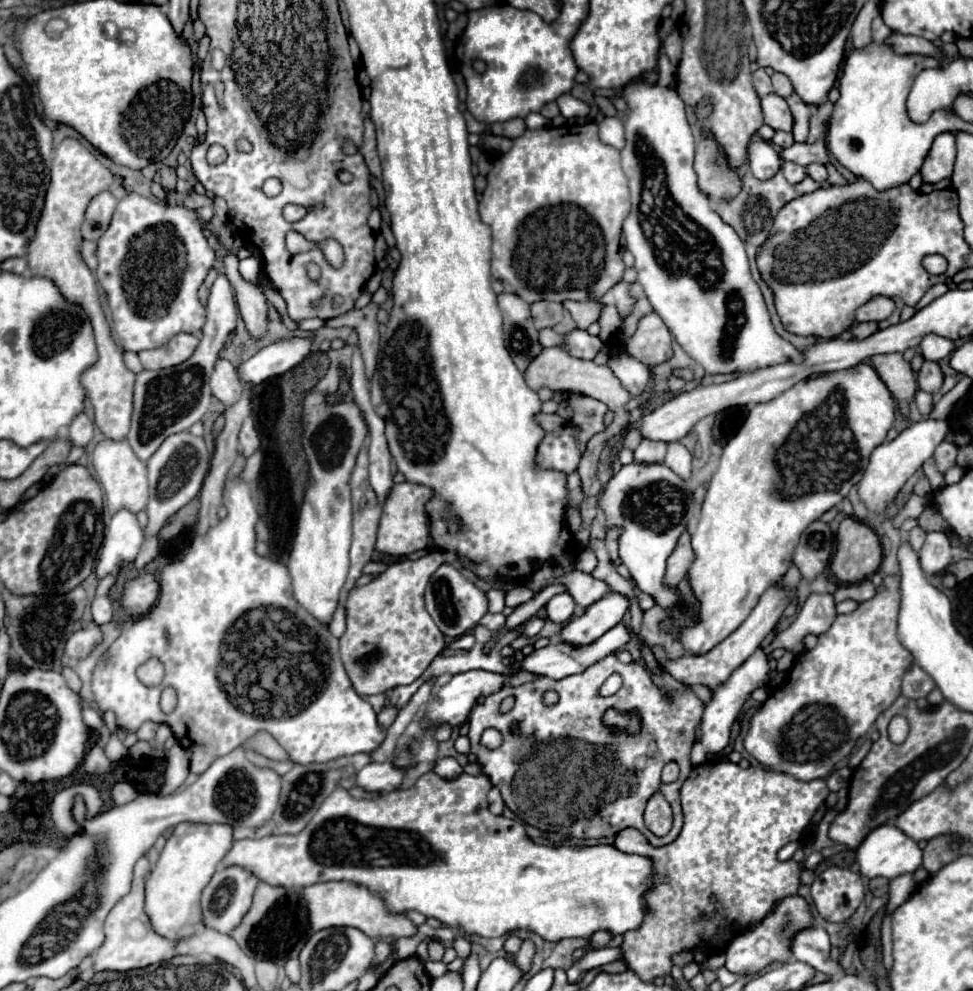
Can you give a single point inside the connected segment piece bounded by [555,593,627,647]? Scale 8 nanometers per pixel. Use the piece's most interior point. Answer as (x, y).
(607, 612)

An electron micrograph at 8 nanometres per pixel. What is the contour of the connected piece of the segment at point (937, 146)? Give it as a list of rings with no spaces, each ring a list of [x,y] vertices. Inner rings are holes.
[[[941,133],[935,137],[933,147],[921,167],[925,183],[939,183],[949,179],[955,163],[955,137],[953,133]]]

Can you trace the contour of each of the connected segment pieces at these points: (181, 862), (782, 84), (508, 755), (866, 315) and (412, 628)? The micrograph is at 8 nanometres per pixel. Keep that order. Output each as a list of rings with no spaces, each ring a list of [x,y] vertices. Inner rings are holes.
[[[181,823],[173,829],[171,837],[167,839],[159,855],[159,861],[155,863],[145,883],[145,911],[153,923],[153,929],[159,935],[167,939],[183,939],[193,933],[193,925],[201,923],[201,905],[199,905],[201,891],[207,887],[221,859],[225,859],[225,855],[229,853],[229,847],[233,847],[233,827],[225,827],[223,823],[211,823],[211,825],[209,823]]]
[[[775,73],[771,79],[773,79],[773,89],[779,97],[789,97],[793,93],[793,85],[791,85],[789,77],[785,77],[783,73]]]
[[[611,653],[611,655],[607,655],[605,659],[593,663],[591,667],[587,667],[583,673],[569,675],[569,677],[565,677],[565,679],[561,679],[561,681],[543,677],[543,679],[537,679],[537,681],[533,681],[533,683],[525,683],[525,685],[521,685],[521,687],[503,687],[501,691],[489,695],[483,703],[475,705],[473,711],[471,711],[471,715],[469,715],[469,725],[471,725],[471,729],[469,729],[469,741],[471,741],[471,753],[477,755],[477,763],[479,763],[481,771],[483,771],[483,773],[491,779],[491,783],[501,791],[505,805],[507,805],[519,819],[523,819],[525,823],[529,823],[529,825],[533,825],[533,827],[537,827],[537,829],[543,829],[543,831],[557,831],[557,833],[571,835],[571,837],[595,837],[595,839],[615,835],[615,833],[619,833],[619,831],[623,831],[623,829],[627,829],[627,827],[635,827],[635,829],[639,829],[639,831],[649,839],[651,845],[663,847],[663,845],[669,845],[669,843],[679,835],[681,825],[683,825],[681,803],[679,803],[679,789],[681,789],[683,781],[687,779],[687,775],[689,775],[689,771],[691,771],[691,759],[689,759],[689,757],[691,757],[691,747],[693,747],[693,743],[695,743],[693,729],[695,729],[695,725],[701,721],[701,715],[703,715],[703,705],[701,705],[701,701],[695,697],[695,693],[677,693],[677,695],[673,695],[673,693],[669,693],[669,691],[663,691],[663,689],[659,689],[659,687],[653,685],[651,675],[649,675],[649,671],[647,671],[643,665],[639,665],[639,663],[635,663],[635,661],[633,661],[633,663],[621,663],[621,661]],[[611,673],[619,673],[619,675],[623,677],[623,687],[621,687],[615,695],[611,695],[611,697],[599,697],[599,687],[605,683],[605,679],[607,679]],[[547,689],[555,689],[555,691],[559,693],[559,703],[553,705],[553,707],[545,707],[545,705],[543,705],[543,693],[545,693]],[[509,695],[515,697],[515,707],[513,707],[507,715],[499,715],[499,713],[497,713],[499,703],[501,703],[505,697],[509,697]],[[607,707],[617,707],[619,711],[629,711],[629,709],[641,711],[641,715],[643,715],[641,733],[639,733],[639,735],[627,735],[627,733],[621,733],[621,731],[617,731],[617,729],[607,729],[607,727],[603,727],[603,725],[601,725],[601,717],[603,717],[603,713],[605,713]],[[487,727],[495,727],[495,729],[499,729],[499,731],[503,733],[503,745],[501,745],[499,749],[493,749],[493,751],[491,751],[491,749],[485,749],[485,747],[479,745],[479,737],[481,737],[481,733],[483,733]],[[669,761],[675,761],[675,763],[679,765],[679,779],[673,781],[673,783],[663,785],[659,777],[661,777],[661,769],[663,769]],[[655,791],[663,791],[665,799],[667,799],[667,801],[671,803],[671,807],[673,807],[673,829],[671,829],[665,837],[653,835],[653,833],[647,829],[647,825],[643,823],[645,803],[647,803],[647,799],[649,799]]]
[[[875,297],[871,299],[869,303],[865,303],[859,311],[857,311],[857,317],[855,317],[855,323],[861,323],[861,321],[885,321],[893,315],[895,311],[895,301],[889,299],[889,297]]]
[[[435,551],[415,561],[397,561],[371,583],[351,589],[345,603],[347,631],[341,637],[341,661],[361,697],[387,693],[393,687],[413,683],[445,649],[445,637],[423,603],[425,585],[443,563],[461,567],[455,553]]]

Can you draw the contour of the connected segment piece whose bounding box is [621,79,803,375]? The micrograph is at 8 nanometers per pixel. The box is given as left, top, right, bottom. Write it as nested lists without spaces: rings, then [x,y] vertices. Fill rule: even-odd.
[[[643,79],[625,87],[623,97],[627,99],[631,113],[625,121],[627,145],[621,151],[623,171],[629,179],[631,189],[631,213],[623,223],[623,235],[627,239],[627,249],[635,255],[635,269],[639,273],[637,281],[643,285],[647,299],[651,301],[655,313],[665,321],[679,345],[705,367],[707,373],[731,373],[731,371],[753,371],[777,363],[801,363],[803,353],[795,349],[789,341],[781,339],[769,319],[759,285],[749,273],[749,261],[745,255],[745,245],[739,235],[721,221],[721,217],[711,209],[711,201],[699,191],[697,175],[693,171],[695,139],[685,117],[685,103],[673,89],[663,89],[659,85],[649,85]],[[639,141],[645,143],[645,151],[639,149]],[[655,157],[665,171],[665,189],[661,193],[651,193],[647,201],[645,191],[645,161]]]

